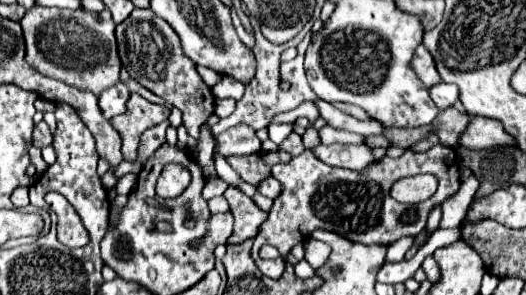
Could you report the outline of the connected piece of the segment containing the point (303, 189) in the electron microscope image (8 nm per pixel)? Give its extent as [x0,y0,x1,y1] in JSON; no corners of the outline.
[253,145,459,279]

